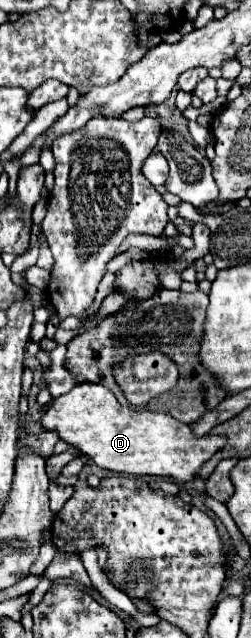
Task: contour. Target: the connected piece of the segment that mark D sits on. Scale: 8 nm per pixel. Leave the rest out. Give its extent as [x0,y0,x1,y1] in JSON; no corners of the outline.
[41,382,227,482]

